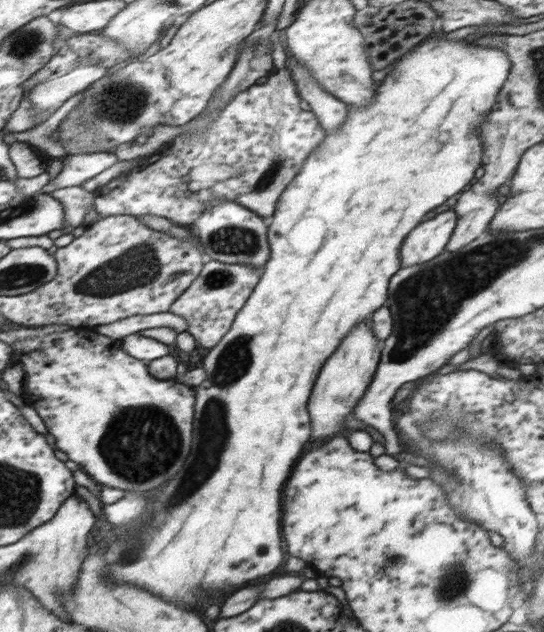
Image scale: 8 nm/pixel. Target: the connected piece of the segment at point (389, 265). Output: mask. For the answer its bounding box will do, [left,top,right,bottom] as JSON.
[103,30,511,606]

